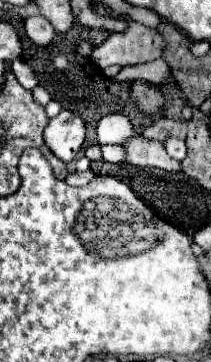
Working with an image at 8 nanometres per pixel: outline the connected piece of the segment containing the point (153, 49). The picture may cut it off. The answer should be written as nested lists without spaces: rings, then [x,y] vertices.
[[[130,23],[126,31],[112,33],[100,47],[96,47],[90,61],[98,69],[106,69],[108,65],[146,63],[162,57],[162,47],[164,39],[156,33],[156,29]]]

